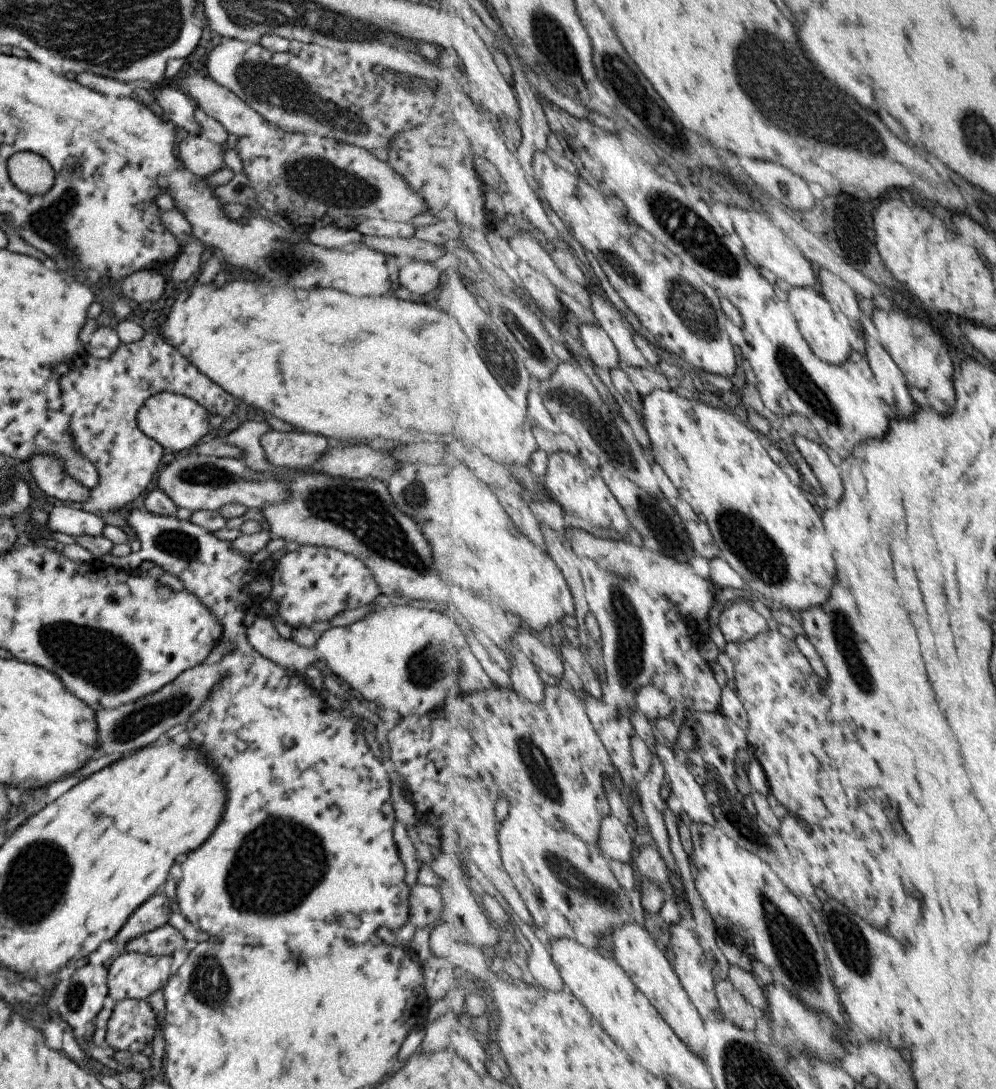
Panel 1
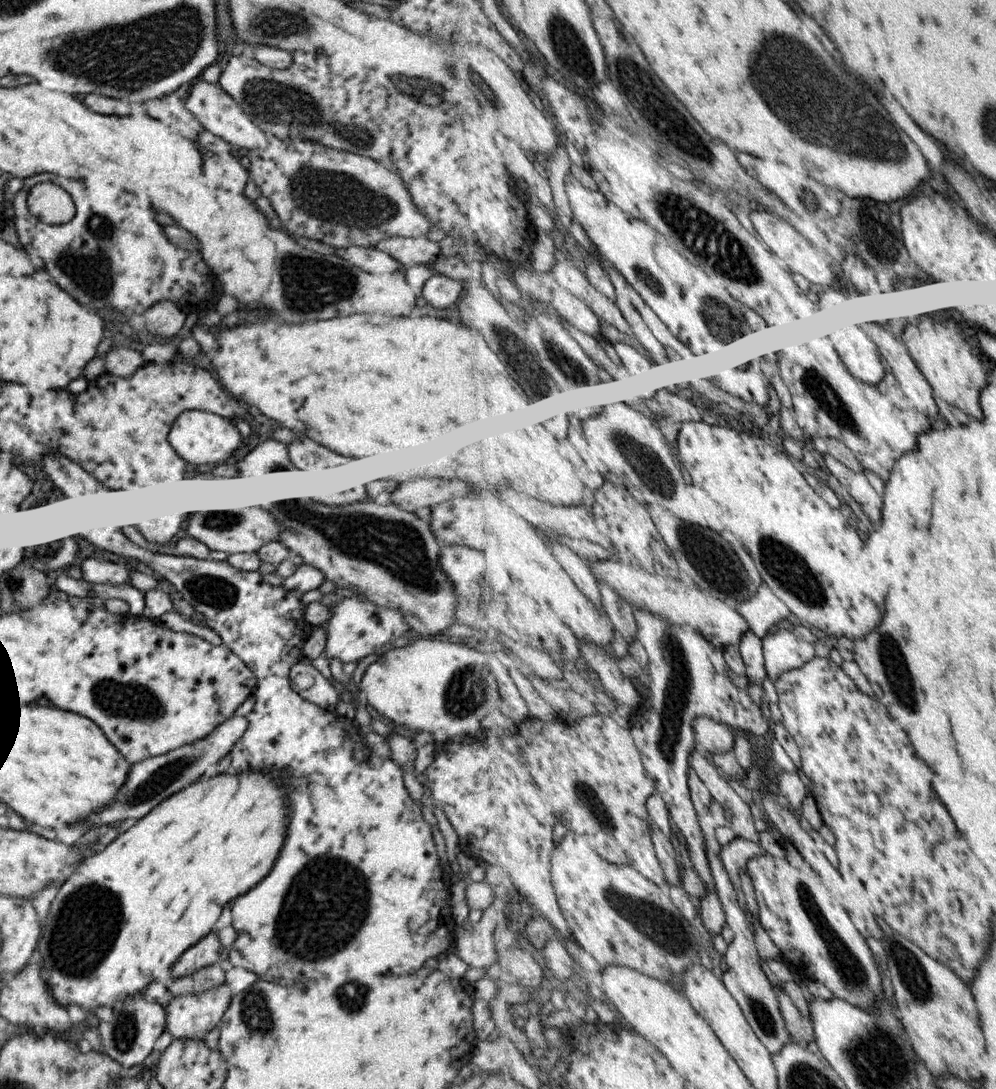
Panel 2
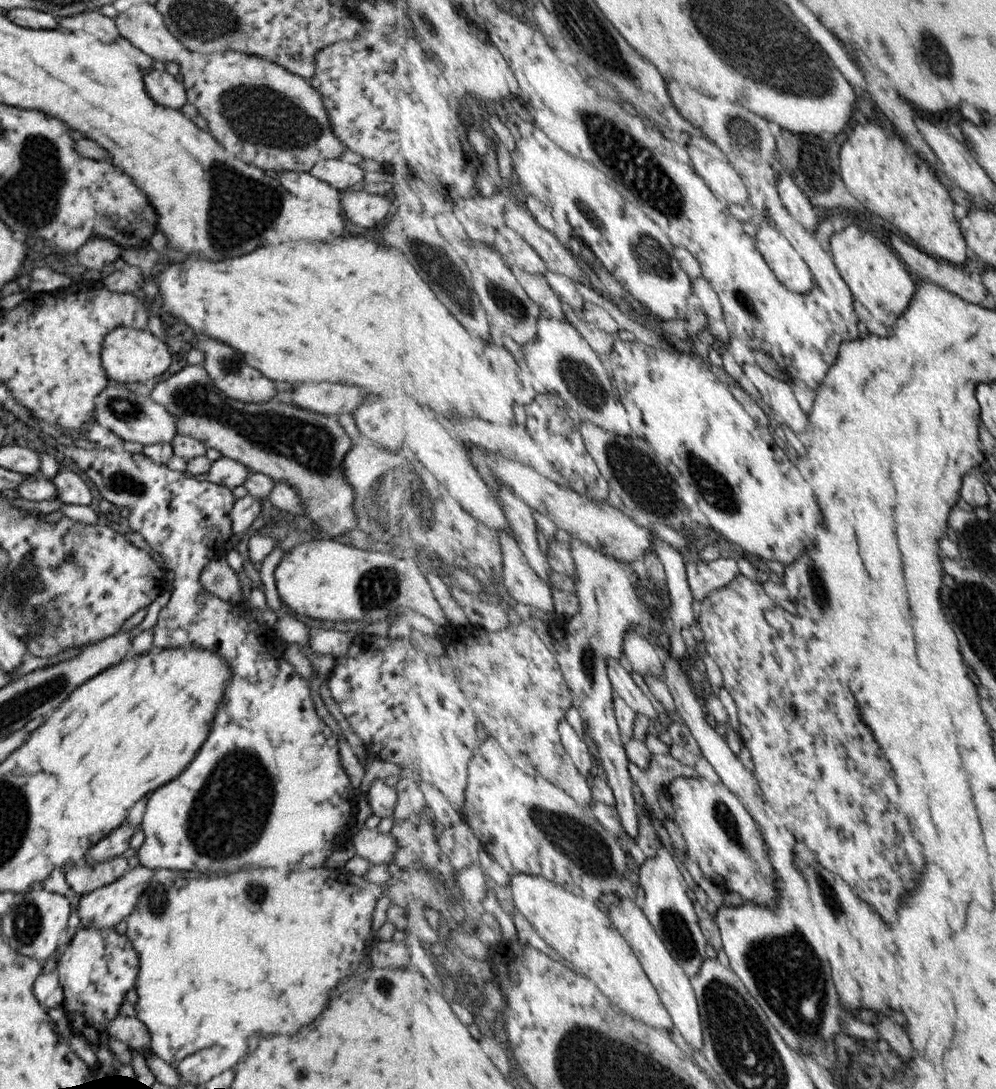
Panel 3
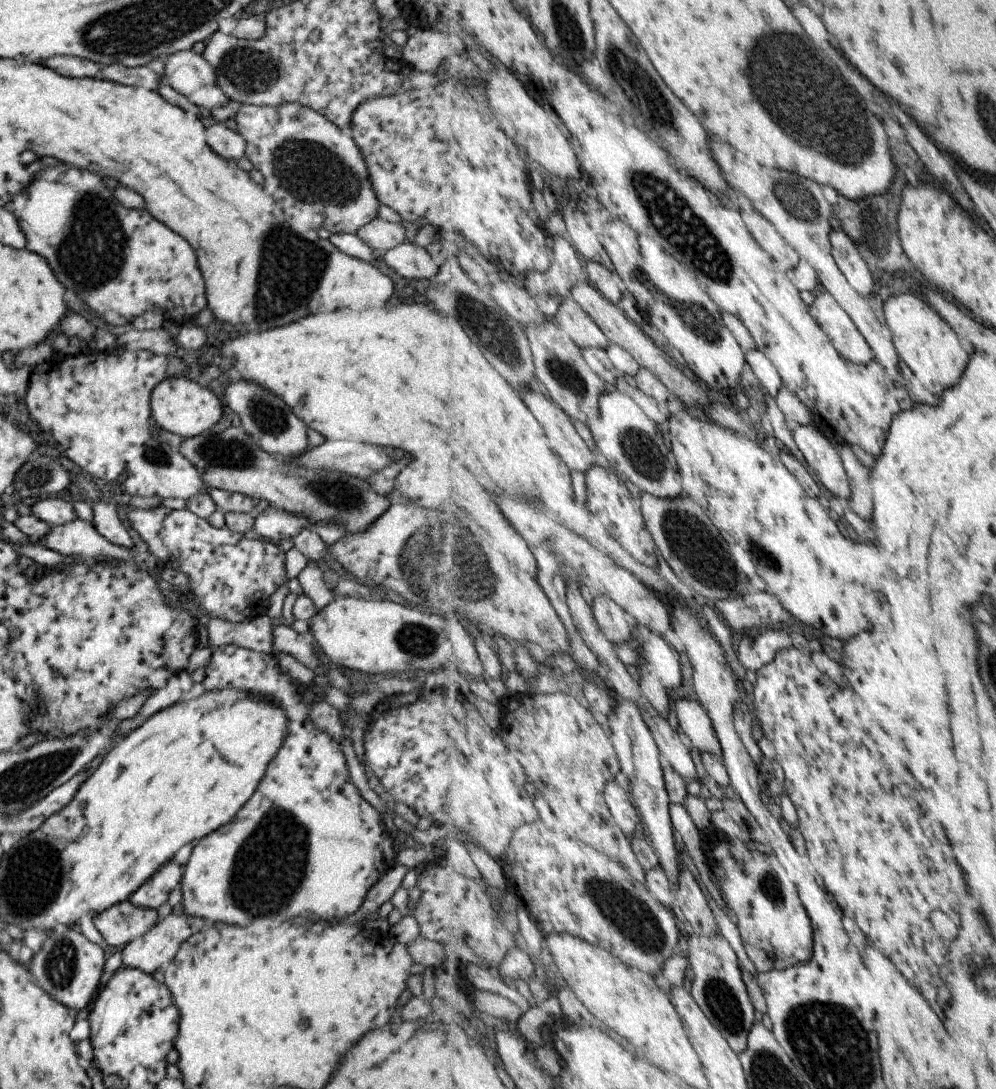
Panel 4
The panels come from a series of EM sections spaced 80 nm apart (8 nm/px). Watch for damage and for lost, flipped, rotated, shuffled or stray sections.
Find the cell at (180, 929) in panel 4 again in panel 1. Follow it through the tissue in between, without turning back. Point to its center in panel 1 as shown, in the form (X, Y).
(136, 977)

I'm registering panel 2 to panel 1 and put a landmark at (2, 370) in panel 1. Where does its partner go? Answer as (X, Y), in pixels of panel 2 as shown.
(26, 397)

